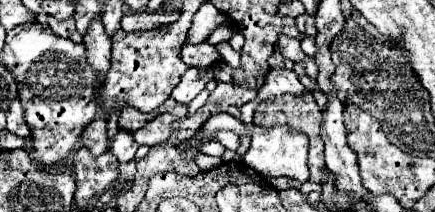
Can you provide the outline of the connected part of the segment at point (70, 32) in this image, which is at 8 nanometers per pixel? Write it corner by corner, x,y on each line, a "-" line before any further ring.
49,17
47,25
49,25
49,27
55,31
55,35
59,35
59,37
71,39
73,43
81,43
81,41
83,41
83,35
79,35
79,31
75,29
75,21
73,21
73,19
57,21
55,17

